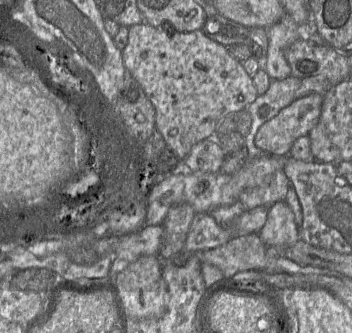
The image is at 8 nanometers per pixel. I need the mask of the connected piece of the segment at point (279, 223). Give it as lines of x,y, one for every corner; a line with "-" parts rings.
286,201
269,207
266,222
258,235
267,246
287,246
300,240
294,214

